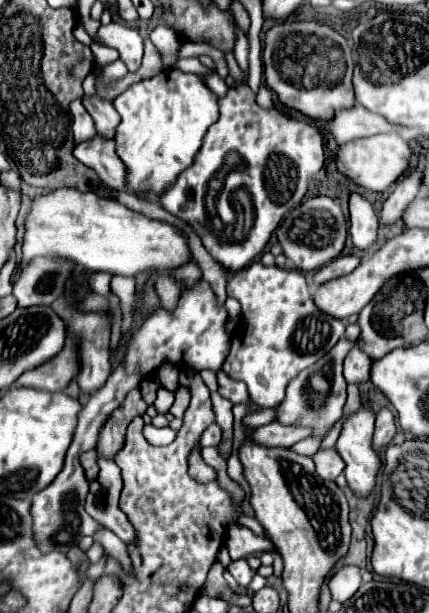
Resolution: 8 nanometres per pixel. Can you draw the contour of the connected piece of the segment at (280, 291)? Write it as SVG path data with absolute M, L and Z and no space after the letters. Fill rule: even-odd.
M254 261L248 267L240 269L238 273L230 275L228 297L236 297L238 303L242 305L242 319L236 327L236 333L232 333L232 349L222 369L232 379L244 381L248 385L250 399L260 407L276 407L284 397L288 381L294 379L302 369L314 365L314 361L322 359L342 339L346 329L344 321L320 313L320 309L316 309L306 279L300 271L284 271L278 269L276 265L264 267L260 261Z

